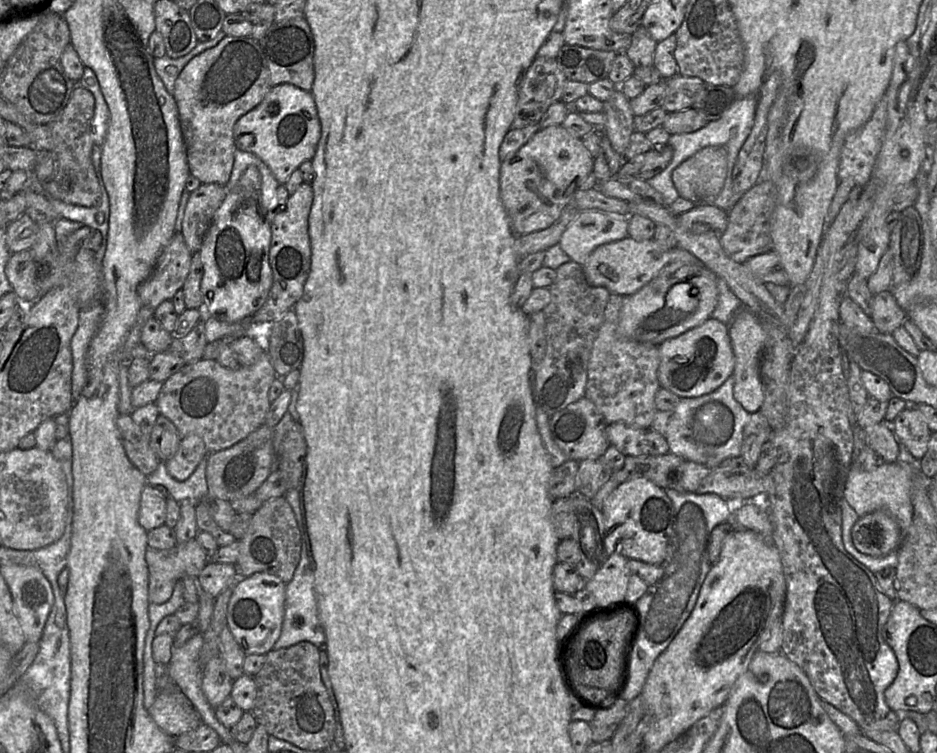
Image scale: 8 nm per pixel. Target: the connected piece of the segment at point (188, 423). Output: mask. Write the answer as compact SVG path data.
M267 352L254 364L241 366L237 370L226 368L215 359L199 359L187 363L163 382L156 405L160 414L172 421L182 437L196 434L203 439L209 452L216 452L244 439L264 423L270 407L269 389L276 377Z

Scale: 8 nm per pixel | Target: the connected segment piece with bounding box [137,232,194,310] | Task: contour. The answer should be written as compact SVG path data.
M175 232L160 253L153 271L137 288L142 306L156 309L165 300L171 300L182 289L191 267L192 253L182 235Z

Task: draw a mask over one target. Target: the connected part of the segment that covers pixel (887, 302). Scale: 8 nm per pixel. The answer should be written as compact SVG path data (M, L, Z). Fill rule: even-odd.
M889 289L873 296L870 318L879 332L892 334L903 325L907 313L899 306Z

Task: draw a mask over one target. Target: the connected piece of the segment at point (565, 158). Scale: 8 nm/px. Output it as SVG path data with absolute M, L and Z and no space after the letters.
M562 125L540 128L526 144L501 163L500 198L512 225L519 235L540 231L558 220L579 190L581 182L593 172L594 158L578 138Z

